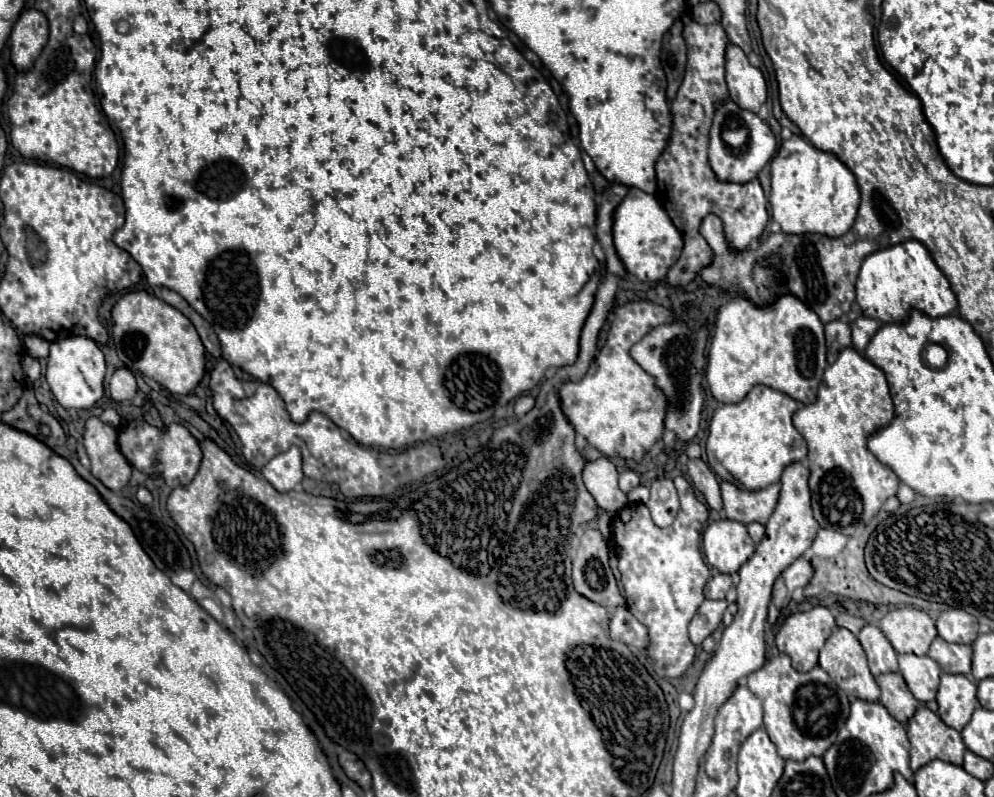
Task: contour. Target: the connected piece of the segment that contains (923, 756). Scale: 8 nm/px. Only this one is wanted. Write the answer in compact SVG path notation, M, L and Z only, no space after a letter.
M919 705L915 715L907 723L907 737L911 743L911 769L917 771L933 759L941 759L953 765L963 763L965 743L961 733L947 727L937 713Z

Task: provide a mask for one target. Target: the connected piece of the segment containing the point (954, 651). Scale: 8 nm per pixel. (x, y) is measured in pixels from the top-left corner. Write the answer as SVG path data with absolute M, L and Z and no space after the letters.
M937 637L929 647L929 657L939 663L945 673L961 673L971 675L971 645L947 643Z

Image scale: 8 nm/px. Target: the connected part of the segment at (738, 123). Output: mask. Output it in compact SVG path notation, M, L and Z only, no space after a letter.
M733 99L723 101L715 109L713 125L709 131L709 163L713 171L719 175L719 179L733 183L751 181L775 155L775 149L777 139L771 127L763 119L759 119L759 115L741 109Z

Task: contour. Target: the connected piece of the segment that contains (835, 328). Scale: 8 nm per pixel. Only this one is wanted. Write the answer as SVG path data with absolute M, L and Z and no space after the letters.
M841 319L831 321L825 325L825 337L827 337L827 363L835 363L839 351L851 347L851 327L849 323L843 323Z

